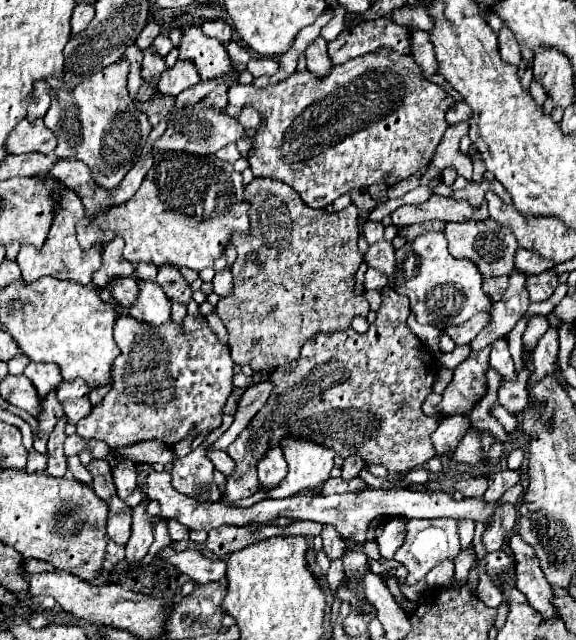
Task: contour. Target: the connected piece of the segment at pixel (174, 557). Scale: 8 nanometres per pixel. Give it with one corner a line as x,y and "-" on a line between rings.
170,543
158,551
158,557
172,563
176,569
180,569
184,575
192,577
196,583
220,581
222,577
226,577
226,563
222,559
210,561
196,549
176,551

